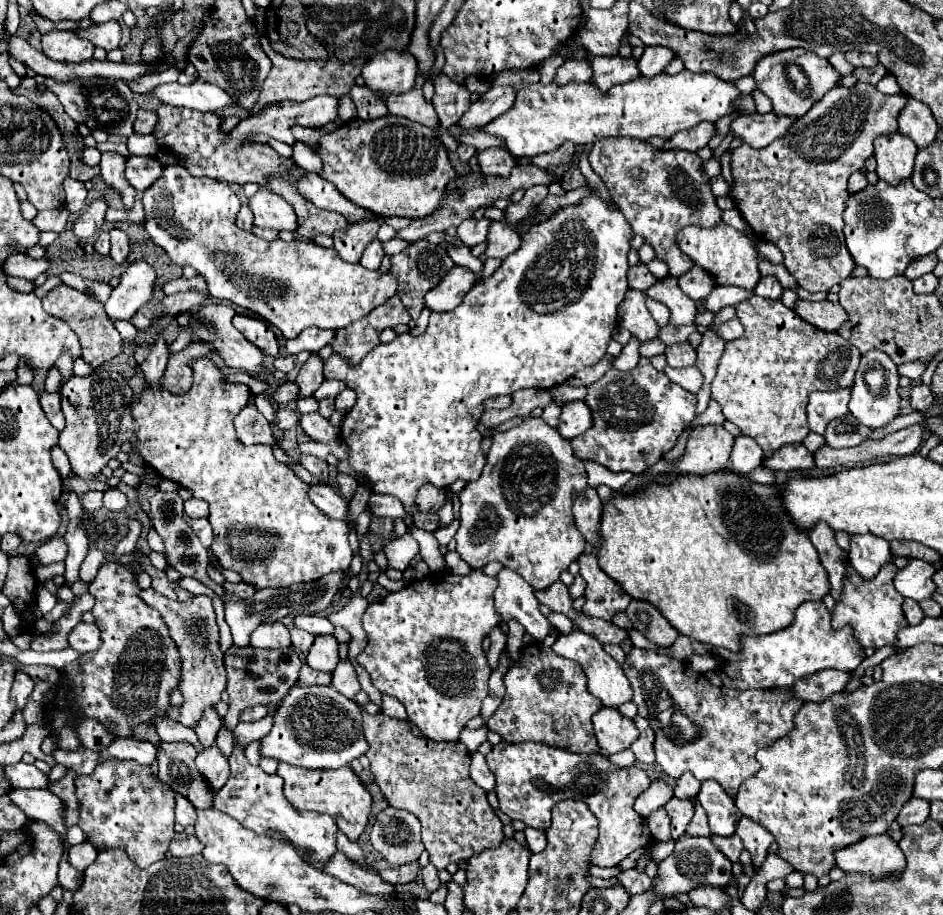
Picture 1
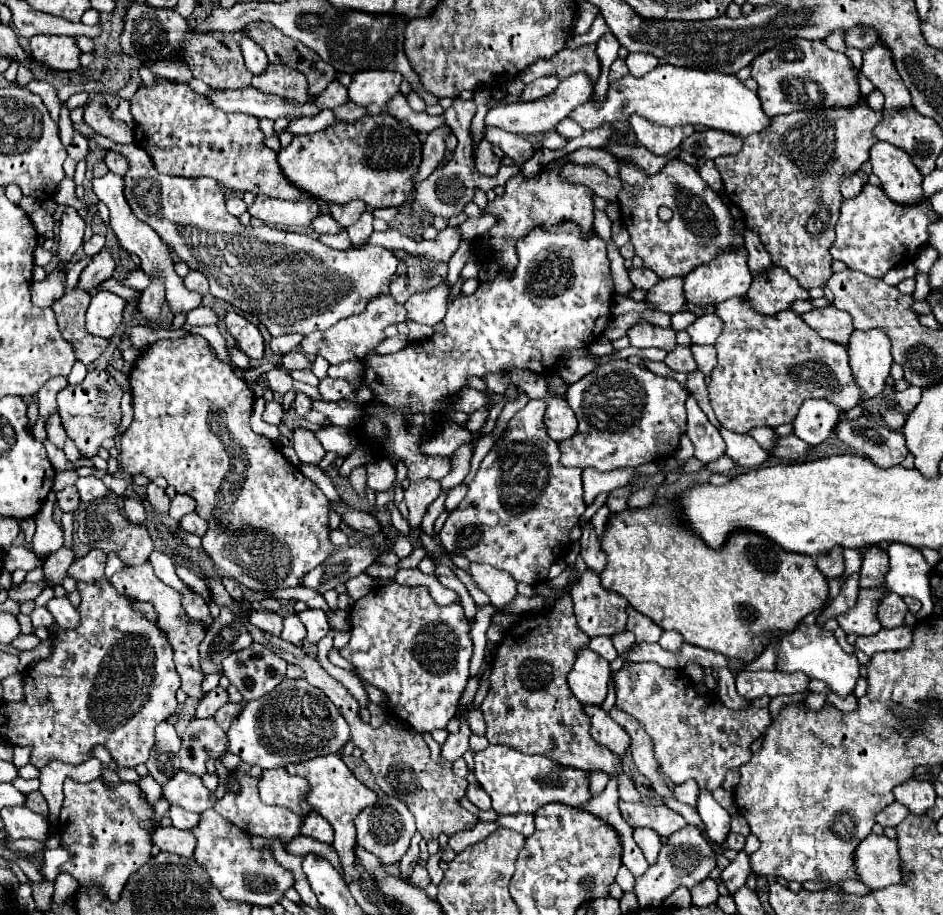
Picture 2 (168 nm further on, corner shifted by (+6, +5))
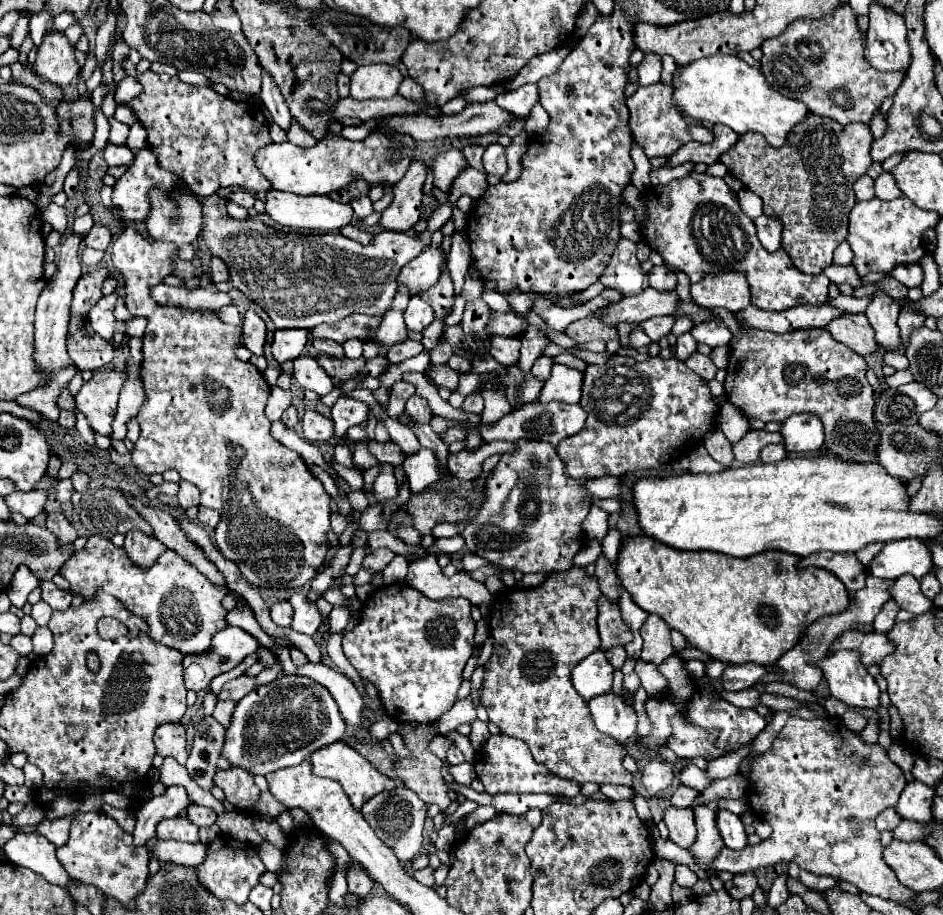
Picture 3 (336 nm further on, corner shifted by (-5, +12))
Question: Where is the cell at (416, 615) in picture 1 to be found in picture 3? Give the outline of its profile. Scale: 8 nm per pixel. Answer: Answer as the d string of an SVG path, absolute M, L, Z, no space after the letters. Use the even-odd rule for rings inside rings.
M407 583L379 587L363 605L361 621L343 639L343 653L347 661L369 681L381 697L385 713L397 723L435 723L447 713L459 685L463 683L463 667L473 651L475 621L471 619L471 603L463 597L449 597L433 601Z

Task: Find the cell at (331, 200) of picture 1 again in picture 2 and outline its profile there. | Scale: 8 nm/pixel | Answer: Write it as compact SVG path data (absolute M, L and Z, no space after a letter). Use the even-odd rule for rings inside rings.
M166 82L166 84L152 86L152 88L142 86L142 88L138 88L138 92L130 100L130 104L132 104L130 110L134 116L134 124L136 124L134 126L136 144L142 146L152 156L154 166L158 168L160 174L186 176L186 178L210 176L234 192L266 194L272 198L296 200L296 202L298 200L318 202L314 196L310 196L308 192L302 192L286 178L286 174L282 172L282 168L278 164L278 152L274 152L272 148L268 148L264 144L264 132L258 126L258 122L260 122L258 118L246 116L240 112L226 114L226 112L214 108L212 104L206 104L206 100L202 100L200 94L192 92L188 84L180 84L180 82Z

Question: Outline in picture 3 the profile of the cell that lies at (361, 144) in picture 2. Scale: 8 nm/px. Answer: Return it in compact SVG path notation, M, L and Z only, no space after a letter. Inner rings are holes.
M369 133L363 141L347 141L341 135L329 135L329 141L303 149L289 141L271 143L255 153L255 165L271 183L271 189L291 191L297 195L327 195L337 191L353 177L365 177L369 183L389 185L397 183L413 161L415 141L411 137L381 137L381 133Z

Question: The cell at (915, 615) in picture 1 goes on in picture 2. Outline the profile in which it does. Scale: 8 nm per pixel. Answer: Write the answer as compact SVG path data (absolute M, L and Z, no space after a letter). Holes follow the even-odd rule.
M890 592L878 608L878 618L884 628L896 628L896 626L904 624L906 614L908 614L908 606L902 600L902 596L898 596L896 592Z

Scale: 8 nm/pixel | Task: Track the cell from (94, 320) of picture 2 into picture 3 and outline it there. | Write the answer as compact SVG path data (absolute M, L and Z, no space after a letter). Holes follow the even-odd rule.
M111 293L107 297L101 297L87 313L87 321L89 321L91 329L107 341L113 341L113 325L115 325L113 307L115 307L115 303L117 303L117 293Z

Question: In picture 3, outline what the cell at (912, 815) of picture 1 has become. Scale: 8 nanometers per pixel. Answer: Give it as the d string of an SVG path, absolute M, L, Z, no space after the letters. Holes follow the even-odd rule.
M893 807L885 809L885 811L875 819L877 831L893 831L899 823L901 823L901 817L897 817L897 811L895 811Z

